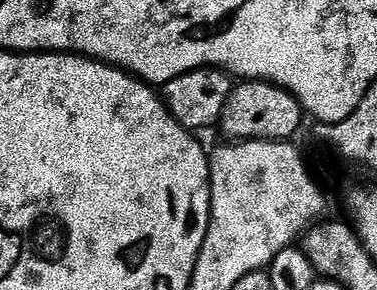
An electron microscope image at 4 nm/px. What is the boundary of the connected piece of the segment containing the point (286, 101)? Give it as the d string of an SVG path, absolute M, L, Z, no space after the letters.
M245 81L238 84L232 95L227 99L224 111L221 112L219 129L226 133L226 138L233 141L289 141L297 133L301 125L303 110L286 89L280 89L270 81Z

